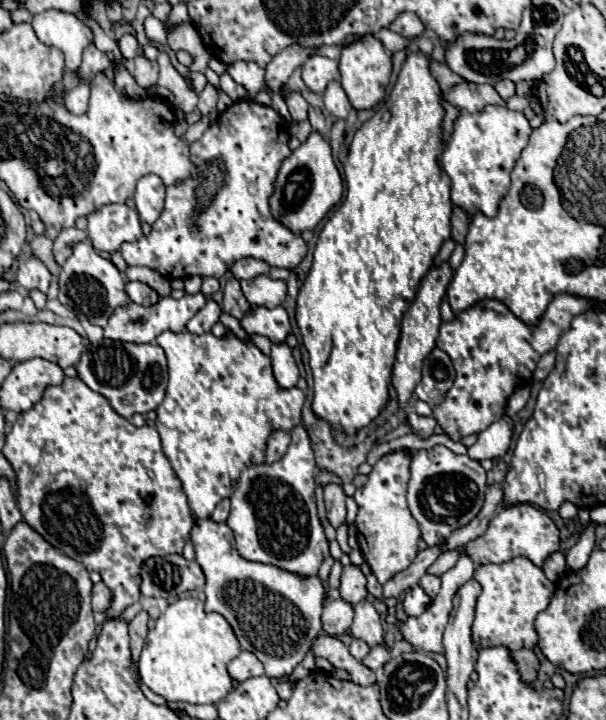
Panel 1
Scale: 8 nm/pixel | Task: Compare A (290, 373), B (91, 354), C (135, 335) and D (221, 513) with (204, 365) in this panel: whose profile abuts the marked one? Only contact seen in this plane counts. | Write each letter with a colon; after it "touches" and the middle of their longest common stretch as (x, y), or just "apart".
A: touches (275, 378)
B: touches (167, 371)
C: touches (166, 331)
D: touches (217, 503)

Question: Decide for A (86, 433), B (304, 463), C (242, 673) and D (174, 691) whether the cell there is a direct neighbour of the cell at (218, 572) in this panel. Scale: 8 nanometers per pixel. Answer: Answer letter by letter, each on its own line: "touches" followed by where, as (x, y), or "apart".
A: touches (190, 529)
B: touches (260, 561)
C: touches (256, 656)
D: touches (226, 620)

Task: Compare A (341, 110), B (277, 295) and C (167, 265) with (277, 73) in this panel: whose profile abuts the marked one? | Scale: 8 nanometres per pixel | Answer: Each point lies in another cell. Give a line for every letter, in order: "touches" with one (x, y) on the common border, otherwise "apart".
A: apart
B: apart
C: touches (280, 114)

